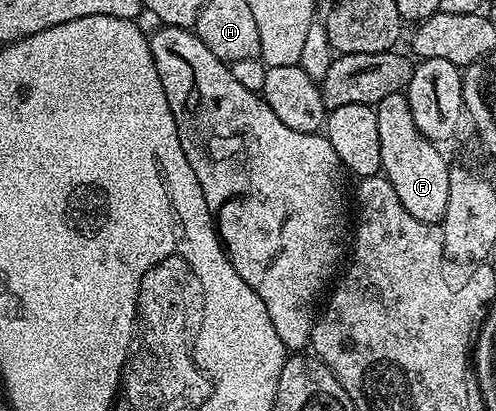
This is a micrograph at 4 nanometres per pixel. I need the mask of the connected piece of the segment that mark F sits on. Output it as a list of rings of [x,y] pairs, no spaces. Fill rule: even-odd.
[[[397,91],[384,97],[376,106],[378,124],[380,125],[380,161],[386,180],[396,189],[396,197],[400,197],[400,205],[412,213],[412,217],[420,217],[420,221],[441,224],[444,213],[448,209],[448,193],[450,192],[451,164],[441,155],[439,144],[433,143],[420,129],[416,129],[416,121],[412,121],[412,109],[408,109],[408,101],[403,92]]]

